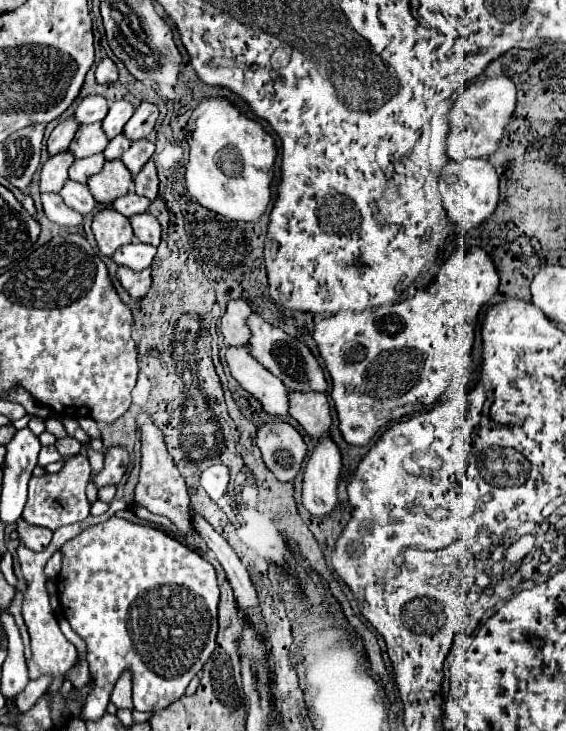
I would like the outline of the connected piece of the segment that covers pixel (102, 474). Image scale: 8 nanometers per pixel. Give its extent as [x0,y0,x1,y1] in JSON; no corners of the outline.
[93,445,129,489]

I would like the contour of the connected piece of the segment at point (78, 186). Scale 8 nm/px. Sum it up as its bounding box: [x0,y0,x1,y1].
[61,179,97,215]

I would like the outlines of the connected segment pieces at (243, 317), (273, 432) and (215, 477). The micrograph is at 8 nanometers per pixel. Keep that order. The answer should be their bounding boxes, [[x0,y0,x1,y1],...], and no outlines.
[[221,301,251,347],[257,417,307,481],[201,465,229,501]]

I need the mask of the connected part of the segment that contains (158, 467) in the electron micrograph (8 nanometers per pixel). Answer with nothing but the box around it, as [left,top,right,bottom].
[135,419,193,531]

